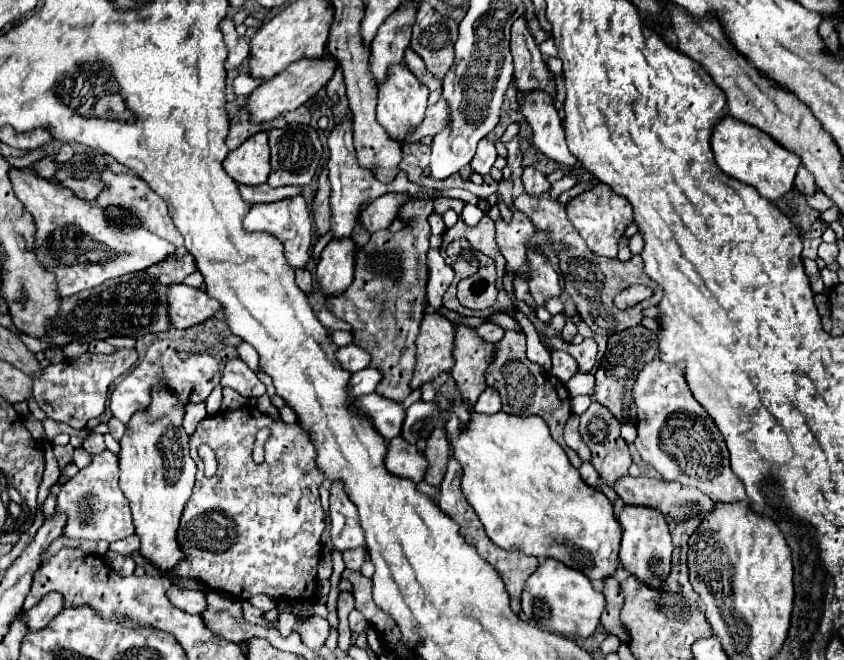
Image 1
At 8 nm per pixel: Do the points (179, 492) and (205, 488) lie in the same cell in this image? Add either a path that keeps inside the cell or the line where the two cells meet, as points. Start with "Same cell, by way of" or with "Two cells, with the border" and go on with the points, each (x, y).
Two cells, with the border (180, 547), (176, 539), (176, 531), (178, 530), (184, 507), (191, 497), (197, 475), (196, 462), (192, 459), (189, 452), (189, 436)

